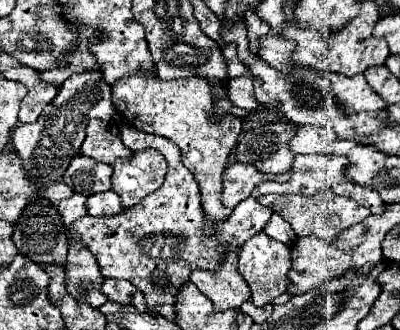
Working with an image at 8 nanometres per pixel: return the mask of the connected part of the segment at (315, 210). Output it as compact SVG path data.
M320 191L314 195L262 195L260 203L272 207L278 215L282 215L284 221L288 221L292 225L292 229L298 237L316 235L316 237L324 239L326 243L332 243L342 229L348 229L350 225L360 223L360 221L364 221L364 217L370 215L370 211L366 207L358 205L356 201L352 201L348 197L340 197L334 191Z

